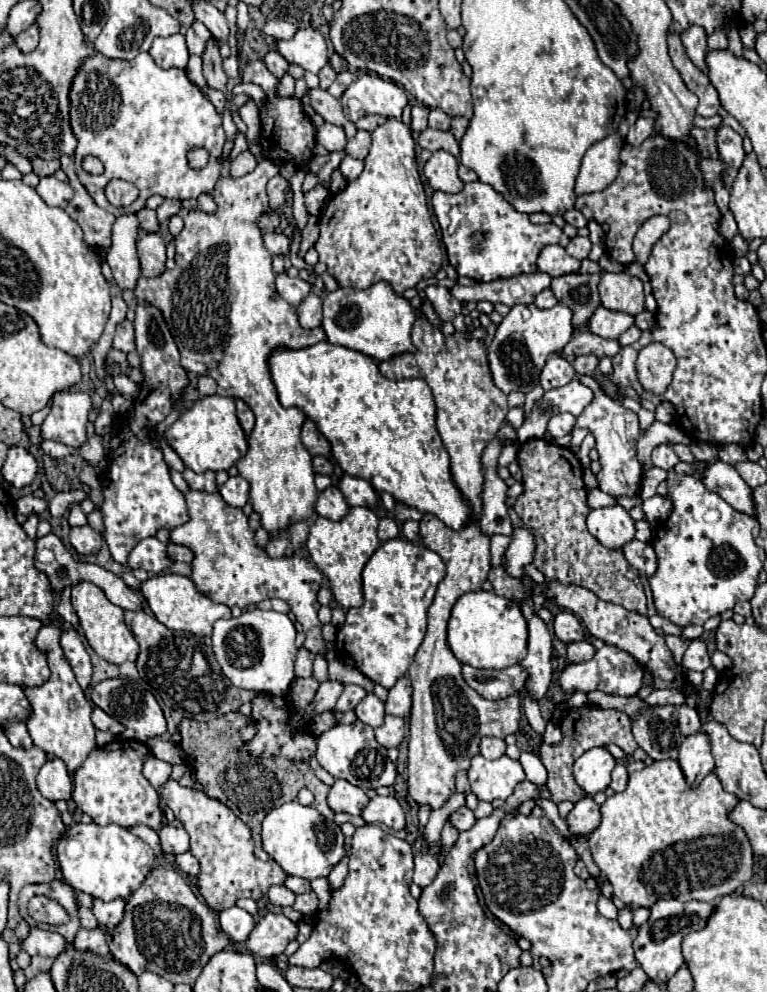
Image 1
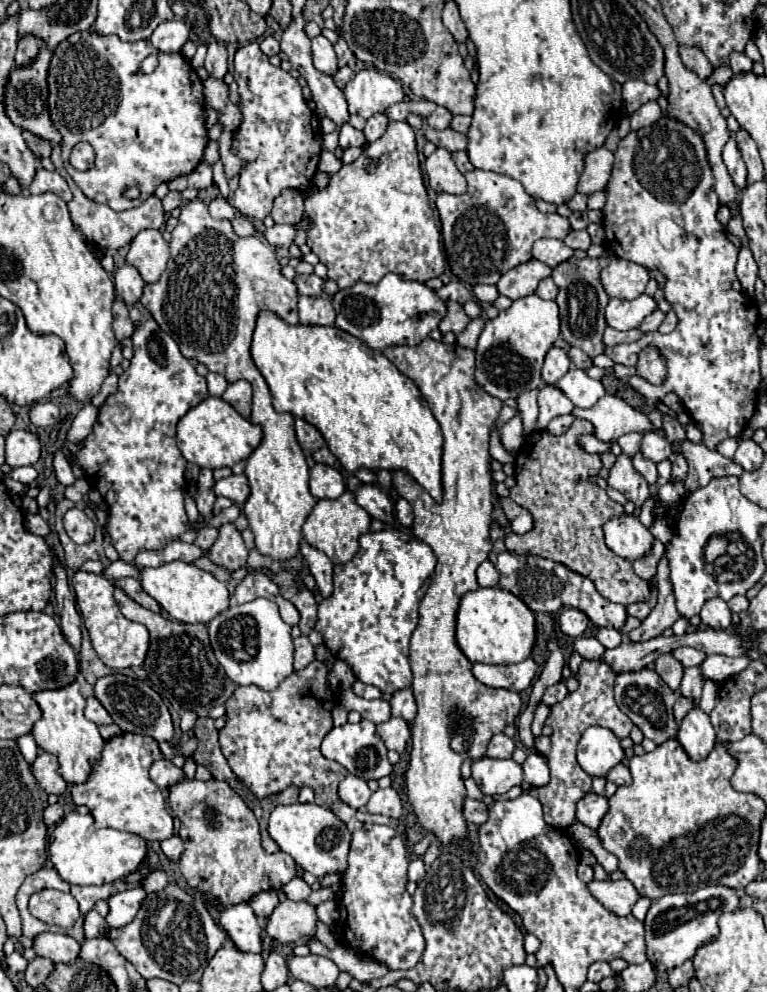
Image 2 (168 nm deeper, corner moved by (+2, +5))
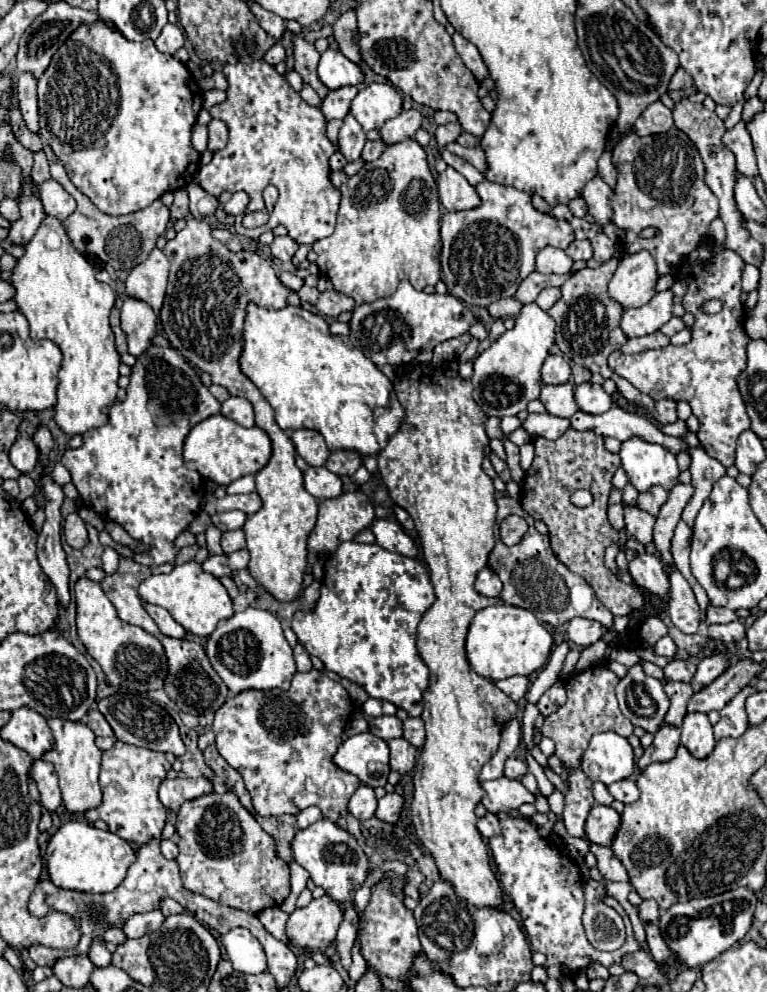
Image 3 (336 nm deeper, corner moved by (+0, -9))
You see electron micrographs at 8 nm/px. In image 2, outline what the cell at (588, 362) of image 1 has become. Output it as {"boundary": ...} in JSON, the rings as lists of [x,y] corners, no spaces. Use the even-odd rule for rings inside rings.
{"boundary":[[[571,348],[571,350],[569,350],[569,358],[571,358],[571,362],[573,362],[577,368],[581,368],[581,370],[589,370],[589,368],[593,366],[591,358],[589,358],[585,352],[581,352],[579,348]]]}

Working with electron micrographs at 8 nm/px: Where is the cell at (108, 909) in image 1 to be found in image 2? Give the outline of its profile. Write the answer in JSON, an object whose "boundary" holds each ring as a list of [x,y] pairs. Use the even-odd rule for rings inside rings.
{"boundary":[[[135,886],[133,890],[121,890],[117,894],[111,894],[107,898],[107,904],[109,904],[109,914],[105,916],[107,924],[111,928],[121,928],[129,924],[135,918],[145,896],[147,892],[141,886]]]}

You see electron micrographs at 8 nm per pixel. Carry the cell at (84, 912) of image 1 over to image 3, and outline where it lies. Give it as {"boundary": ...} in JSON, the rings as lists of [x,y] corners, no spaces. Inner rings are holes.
{"boundary":[[[95,940],[95,942],[93,942],[91,952],[89,952],[89,958],[91,958],[91,962],[93,962],[97,968],[105,968],[107,964],[111,964],[111,952],[107,950],[107,946],[105,946],[101,940]]]}

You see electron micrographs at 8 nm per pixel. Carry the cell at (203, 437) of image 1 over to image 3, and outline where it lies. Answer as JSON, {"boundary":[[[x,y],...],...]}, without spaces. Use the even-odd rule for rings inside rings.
{"boundary":[[[215,414],[203,422],[199,422],[185,440],[183,458],[187,468],[197,470],[203,478],[215,480],[221,486],[229,486],[241,476],[257,474],[271,458],[271,440],[265,430],[259,426],[243,428],[233,420],[227,420],[221,414]]]}

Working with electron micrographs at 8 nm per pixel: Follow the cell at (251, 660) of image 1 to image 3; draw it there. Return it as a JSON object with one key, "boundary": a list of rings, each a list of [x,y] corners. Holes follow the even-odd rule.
{"boundary":[[[247,608],[243,612],[235,612],[227,620],[221,620],[215,632],[209,636],[205,652],[215,672],[221,676],[221,680],[229,686],[233,694],[251,688],[287,690],[291,686],[293,674],[297,672],[293,660],[293,648],[285,640],[279,620],[267,610]]]}

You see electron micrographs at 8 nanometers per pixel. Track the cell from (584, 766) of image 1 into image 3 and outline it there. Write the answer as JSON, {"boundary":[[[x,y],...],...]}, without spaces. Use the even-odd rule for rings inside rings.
{"boundary":[[[599,732],[591,738],[589,748],[585,750],[583,758],[581,758],[581,770],[595,782],[601,780],[603,784],[613,784],[619,782],[623,778],[633,776],[635,772],[635,754],[633,748],[629,744],[629,740],[625,736],[619,736],[617,732]]]}

